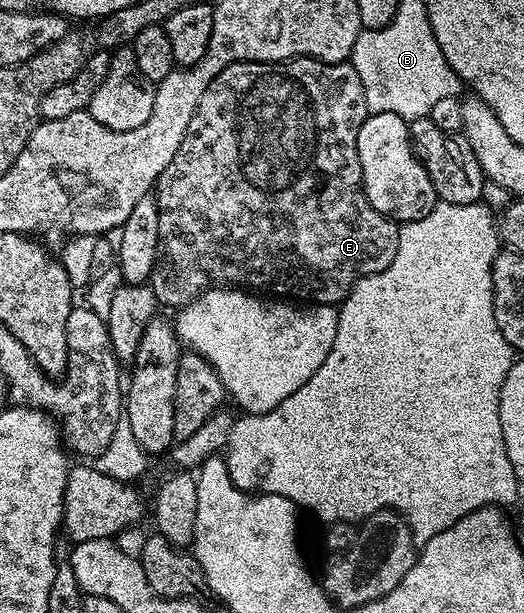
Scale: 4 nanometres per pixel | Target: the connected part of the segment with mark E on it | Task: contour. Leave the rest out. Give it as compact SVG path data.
M301 57L288 58L284 62L235 61L228 68L224 68L224 72L220 72L220 76L216 76L212 84L208 84L204 96L200 96L200 104L196 104L196 112L188 124L188 132L184 132L184 140L180 140L180 148L176 148L176 156L172 156L172 164L168 164L164 172L160 172L152 194L154 201L158 203L160 240L158 259L148 284L159 307L187 306L211 283L237 284L254 292L269 292L274 296L289 296L291 299L303 298L306 301L303 303L306 304L334 306L346 299L358 279L384 272L384 268L388 268L388 264L392 264L396 256L399 223L376 212L362 186L358 133L366 117L368 111L364 84L360 84L360 76L356 76L356 68L350 65L349 61L320 62L316 58Z

